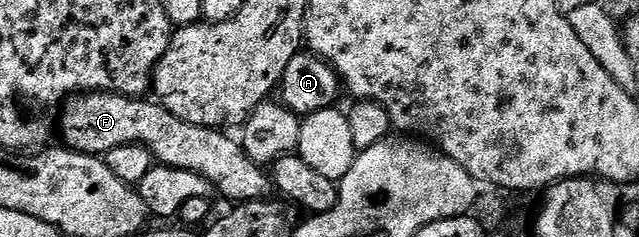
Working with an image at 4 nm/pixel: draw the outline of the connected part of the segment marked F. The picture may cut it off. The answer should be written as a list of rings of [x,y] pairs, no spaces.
[[[99,91],[67,98],[59,110],[63,144],[75,153],[89,153],[91,157],[114,151],[114,147],[141,145],[152,152],[159,164],[202,175],[202,179],[206,179],[215,192],[217,189],[226,200],[232,201],[228,203],[258,201],[269,196],[269,174],[252,162],[237,138],[235,141],[232,135],[219,129],[186,123],[175,117],[162,103],[148,100]]]

